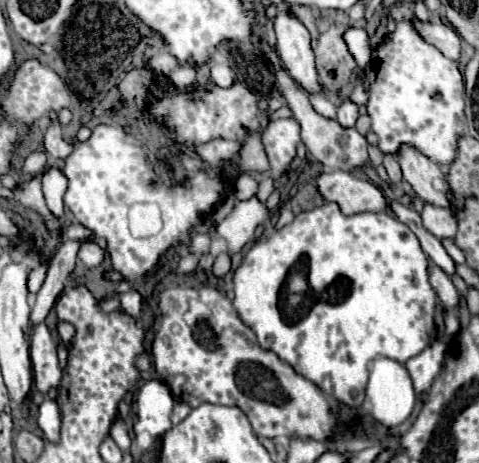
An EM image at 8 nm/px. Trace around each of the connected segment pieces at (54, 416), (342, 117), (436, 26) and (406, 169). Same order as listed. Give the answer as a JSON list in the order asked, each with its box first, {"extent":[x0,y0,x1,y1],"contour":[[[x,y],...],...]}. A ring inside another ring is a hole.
[{"extent":[37,400,61,440],"contour":[[[45,400],[41,406],[39,406],[39,414],[37,414],[37,422],[39,422],[39,428],[43,430],[45,434],[45,440],[57,440],[59,438],[59,428],[61,428],[61,412],[59,412],[59,406],[57,402],[53,400]]]},{"extent":[337,100,359,126],"contour":[[[345,100],[337,108],[337,120],[341,122],[341,126],[355,126],[357,116],[359,116],[359,106],[353,100]]]},{"extent":[417,18,461,60],"contour":[[[435,18],[433,22],[427,22],[427,24],[417,24],[417,30],[421,32],[421,36],[437,46],[447,58],[451,60],[459,60],[461,56],[461,38],[457,36],[457,32],[451,28],[451,26],[445,26],[439,18]]]},{"extent":[397,144,451,208],"contour":[[[401,144],[397,152],[397,162],[403,170],[403,180],[413,186],[419,198],[435,206],[449,208],[451,190],[439,164],[435,164],[431,158],[409,144]]]}]

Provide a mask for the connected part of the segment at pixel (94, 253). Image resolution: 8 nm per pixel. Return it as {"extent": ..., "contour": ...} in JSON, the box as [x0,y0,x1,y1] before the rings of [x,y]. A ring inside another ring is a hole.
{"extent":[79,240,105,268],"contour":[[[87,240],[87,242],[83,242],[81,248],[79,248],[79,258],[85,262],[85,266],[93,268],[93,266],[99,266],[99,264],[103,262],[105,250],[101,250],[95,242]]]}

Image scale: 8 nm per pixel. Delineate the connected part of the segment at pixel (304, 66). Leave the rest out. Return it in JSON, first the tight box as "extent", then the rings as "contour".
{"extent":[275,6,323,94],"contour":[[[279,6],[275,18],[277,54],[281,56],[289,76],[309,94],[323,94],[323,84],[315,68],[309,32],[297,18],[289,14],[287,6]]]}

